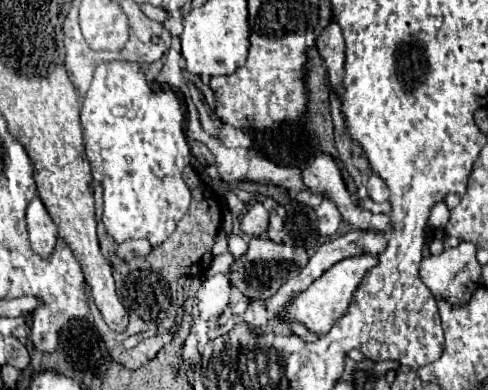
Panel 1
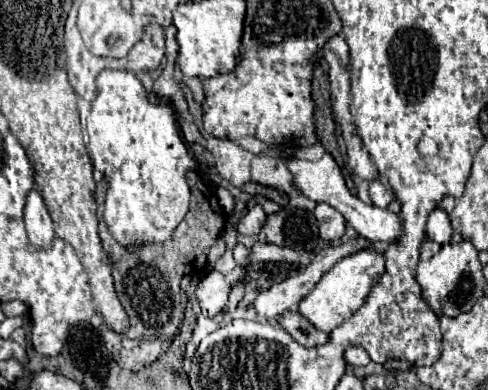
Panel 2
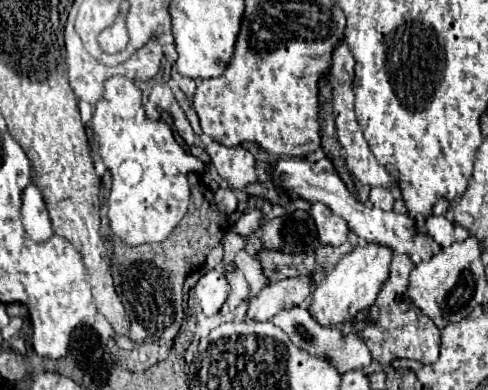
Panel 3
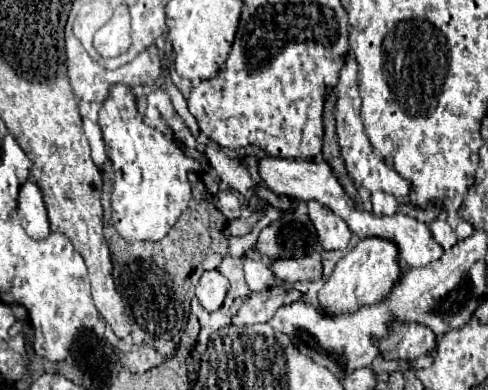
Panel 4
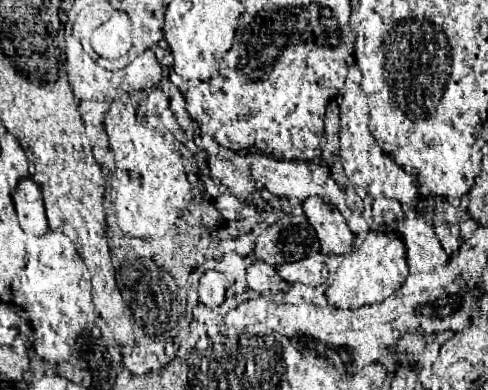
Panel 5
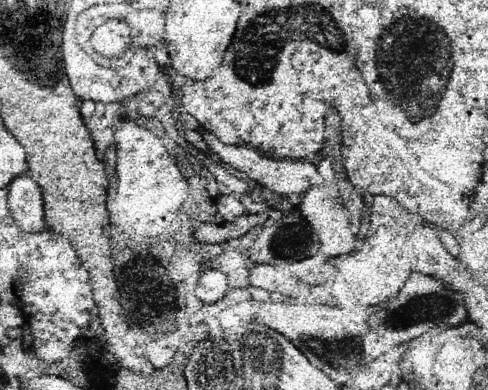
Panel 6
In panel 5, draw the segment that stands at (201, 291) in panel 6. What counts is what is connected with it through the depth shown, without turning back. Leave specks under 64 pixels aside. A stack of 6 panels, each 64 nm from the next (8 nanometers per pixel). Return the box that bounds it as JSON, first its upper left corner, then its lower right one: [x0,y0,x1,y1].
[198,270,226,306]

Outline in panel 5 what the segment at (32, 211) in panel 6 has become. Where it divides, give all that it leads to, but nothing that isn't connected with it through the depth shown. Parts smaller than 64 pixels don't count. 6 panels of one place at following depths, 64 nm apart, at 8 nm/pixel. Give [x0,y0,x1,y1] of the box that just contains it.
[12,178,48,236]

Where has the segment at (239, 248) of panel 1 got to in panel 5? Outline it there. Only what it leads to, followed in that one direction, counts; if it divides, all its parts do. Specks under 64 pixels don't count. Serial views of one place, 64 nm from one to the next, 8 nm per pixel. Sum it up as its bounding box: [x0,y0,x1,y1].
[246,260,290,294]

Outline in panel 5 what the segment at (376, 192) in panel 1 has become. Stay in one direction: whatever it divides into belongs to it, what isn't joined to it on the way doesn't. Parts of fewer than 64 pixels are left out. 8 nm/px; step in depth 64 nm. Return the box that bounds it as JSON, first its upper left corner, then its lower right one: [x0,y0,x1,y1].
[326,196,409,308]

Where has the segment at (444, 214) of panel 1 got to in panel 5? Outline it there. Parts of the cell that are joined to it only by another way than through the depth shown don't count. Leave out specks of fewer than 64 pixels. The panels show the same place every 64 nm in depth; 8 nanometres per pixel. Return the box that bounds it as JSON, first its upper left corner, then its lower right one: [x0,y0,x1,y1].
[436,226,458,256]

